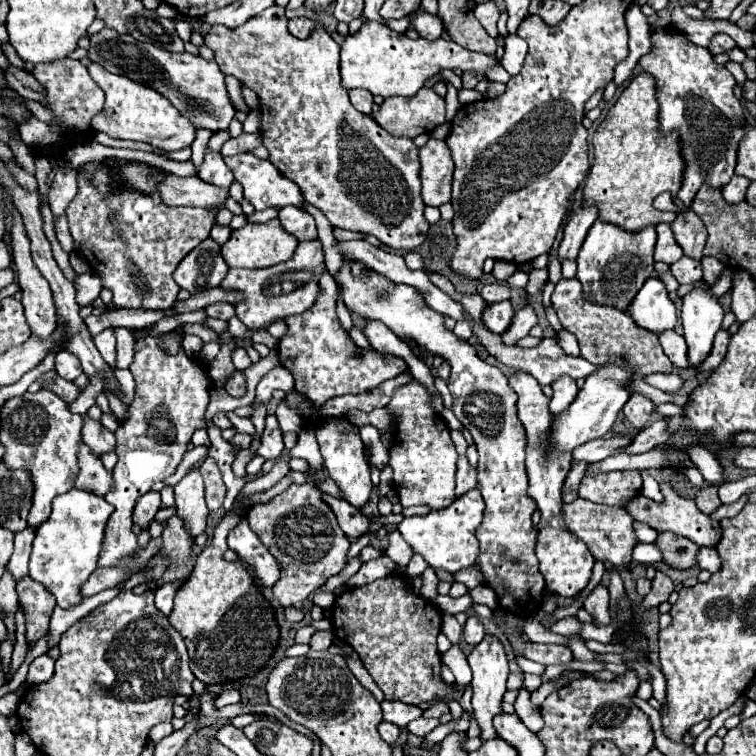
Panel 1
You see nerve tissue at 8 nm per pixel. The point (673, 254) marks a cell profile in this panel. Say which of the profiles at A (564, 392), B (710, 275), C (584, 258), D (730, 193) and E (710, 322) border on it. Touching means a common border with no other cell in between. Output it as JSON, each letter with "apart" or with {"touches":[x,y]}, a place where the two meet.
{"A":"apart","B":"apart","C":{"touches":[654,245]},"D":"apart","E":"apart"}

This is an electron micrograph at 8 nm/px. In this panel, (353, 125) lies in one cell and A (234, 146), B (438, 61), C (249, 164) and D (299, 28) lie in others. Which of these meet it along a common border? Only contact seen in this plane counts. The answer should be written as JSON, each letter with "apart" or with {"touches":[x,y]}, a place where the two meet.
{"A":{"touches":[260,138]},"B":{"touches":[339,71]},"C":{"touches":[287,177]},"D":{"touches":[295,35]}}

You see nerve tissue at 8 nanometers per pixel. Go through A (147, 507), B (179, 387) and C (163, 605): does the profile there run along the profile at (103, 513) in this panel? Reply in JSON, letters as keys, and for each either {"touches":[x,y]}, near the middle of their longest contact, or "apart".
{"A":"apart","B":{"touches":[104,527]},"C":"apart"}

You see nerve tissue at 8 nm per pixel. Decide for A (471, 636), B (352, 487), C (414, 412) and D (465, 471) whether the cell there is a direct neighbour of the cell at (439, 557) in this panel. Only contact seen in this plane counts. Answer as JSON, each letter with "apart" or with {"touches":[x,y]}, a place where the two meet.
{"A":"apart","B":"apart","C":{"touches":[444,507]},"D":{"touches":[466,491]}}

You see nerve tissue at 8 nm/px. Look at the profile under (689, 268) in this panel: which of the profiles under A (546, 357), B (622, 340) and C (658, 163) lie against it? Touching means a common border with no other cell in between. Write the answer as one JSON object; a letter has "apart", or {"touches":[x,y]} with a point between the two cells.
{"A":"apart","B":"apart","C":"apart"}

